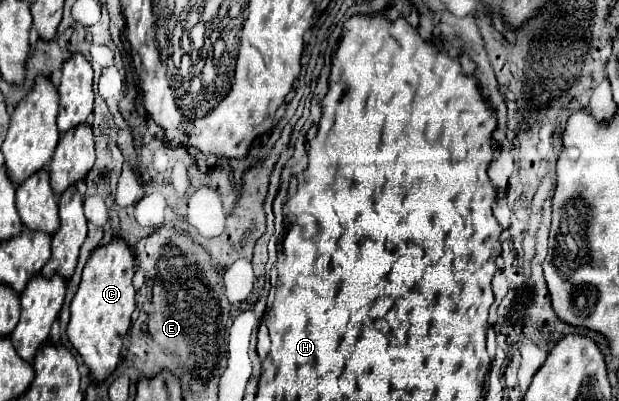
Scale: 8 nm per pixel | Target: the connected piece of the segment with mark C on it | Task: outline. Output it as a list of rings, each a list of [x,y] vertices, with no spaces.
[[[113,237],[107,245],[99,245],[91,251],[79,289],[71,301],[71,321],[67,335],[95,381],[103,381],[117,367],[123,339],[135,311],[135,287],[131,283],[133,273],[135,257],[131,247],[125,239]]]

